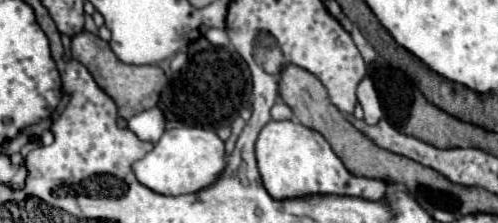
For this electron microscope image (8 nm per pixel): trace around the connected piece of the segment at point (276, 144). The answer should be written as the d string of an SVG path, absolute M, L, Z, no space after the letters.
M293 119L269 121L257 137L255 153L261 179L269 195L273 195L273 199L287 199L289 195L311 195L311 193L315 195L337 193L363 199L381 199L381 195L385 195L387 189L387 183L381 183L377 179L351 175L321 133Z

